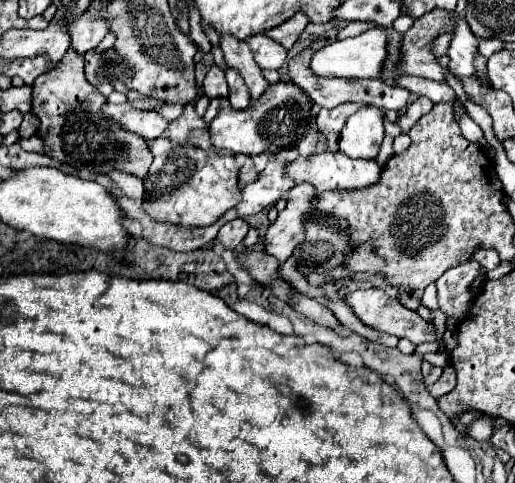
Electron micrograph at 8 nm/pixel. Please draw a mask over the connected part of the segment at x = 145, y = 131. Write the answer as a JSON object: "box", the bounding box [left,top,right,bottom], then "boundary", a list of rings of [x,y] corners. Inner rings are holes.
{"box":[104,101,168,141],"boundary":[[[130,101],[122,105],[106,105],[104,113],[106,117],[116,119],[126,129],[132,129],[132,133],[138,133],[146,141],[160,137],[168,127],[168,121],[158,111],[136,109]]]}

